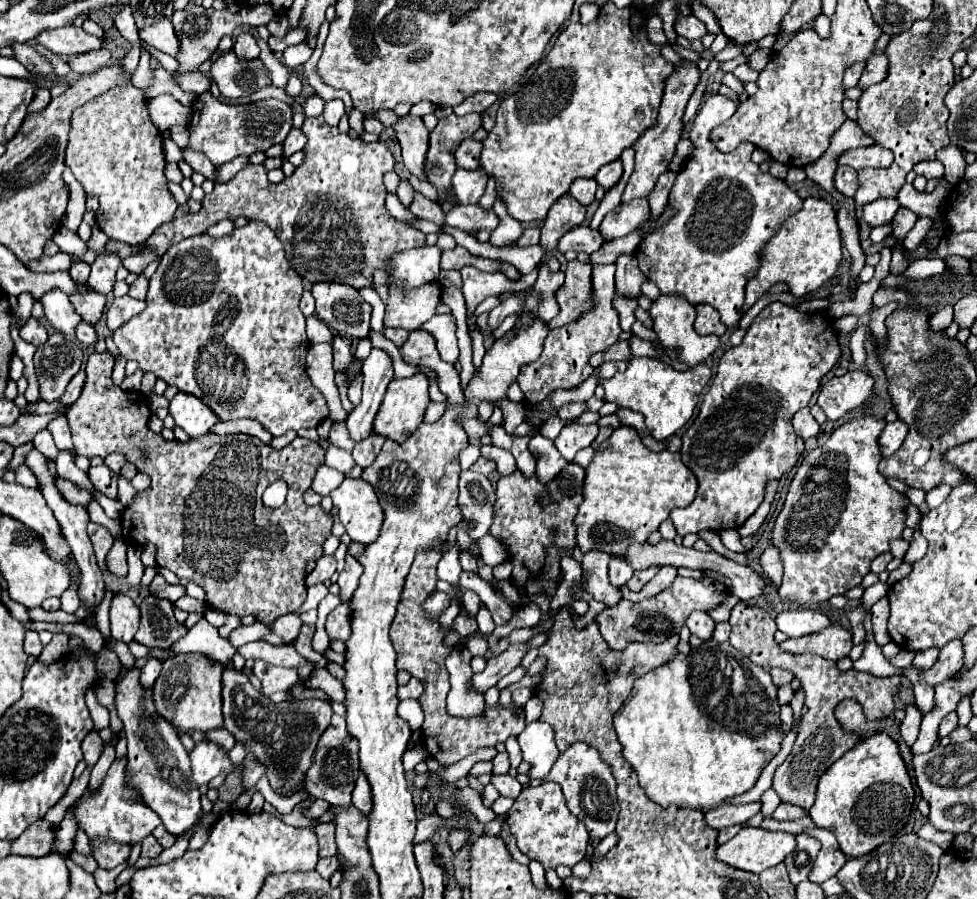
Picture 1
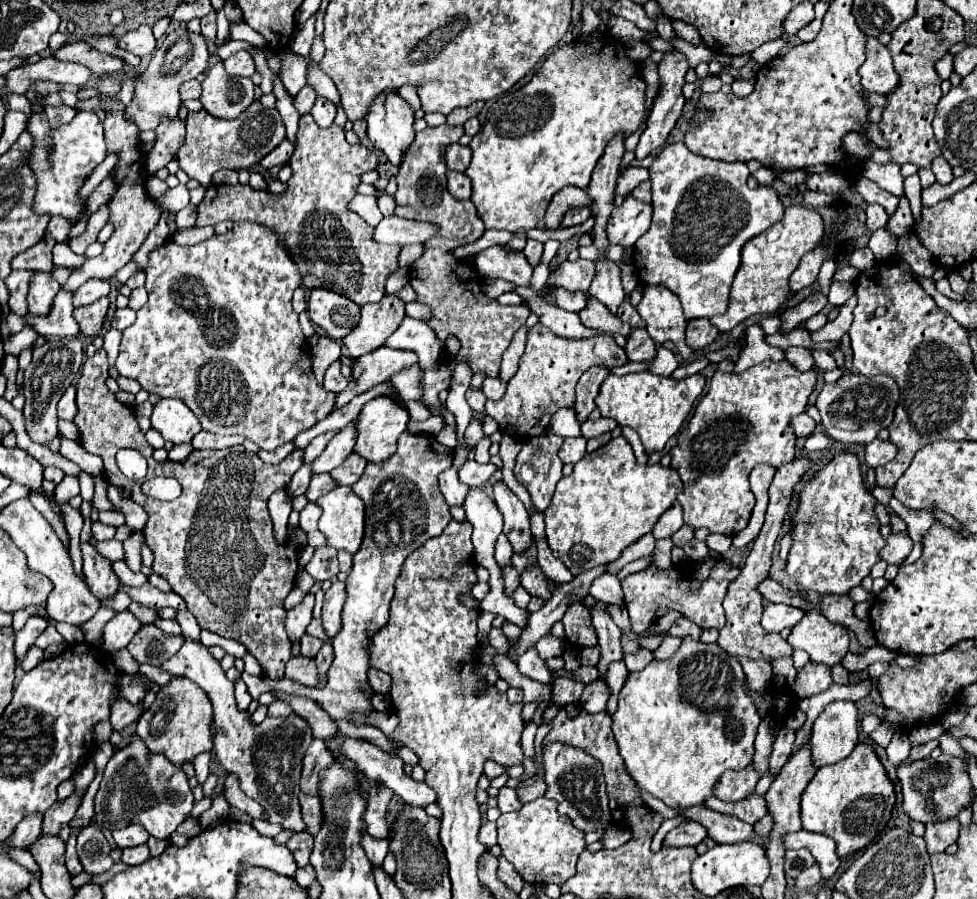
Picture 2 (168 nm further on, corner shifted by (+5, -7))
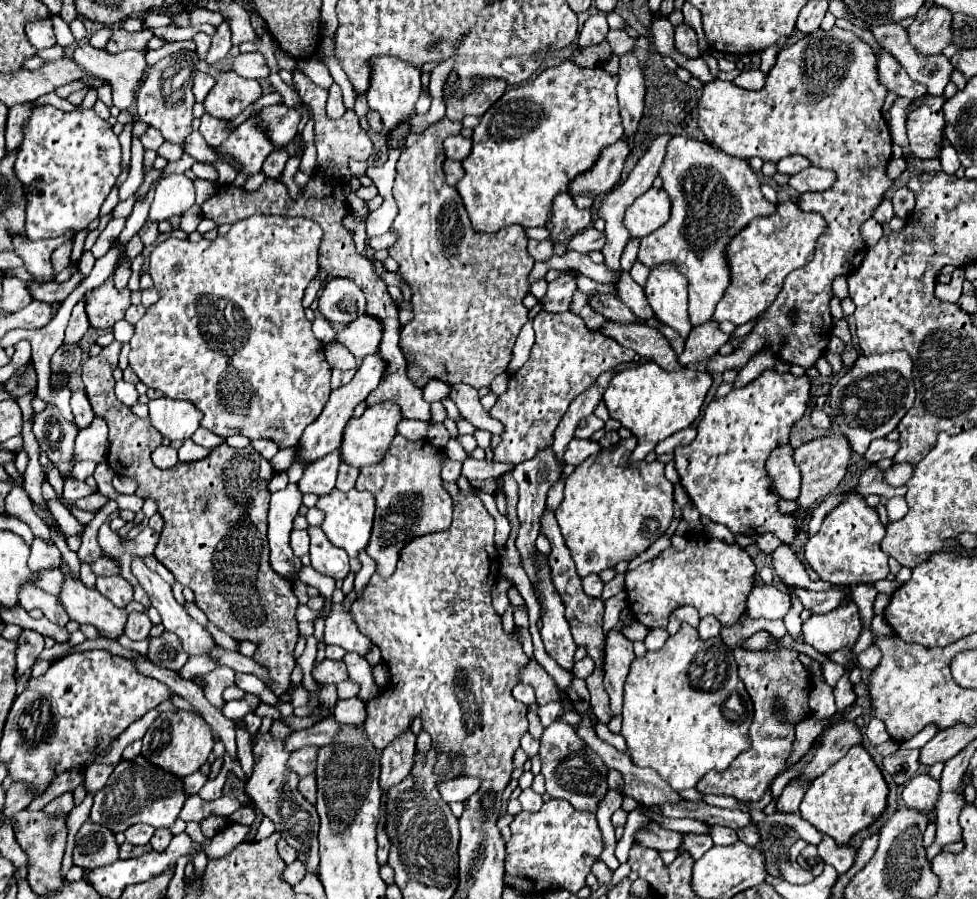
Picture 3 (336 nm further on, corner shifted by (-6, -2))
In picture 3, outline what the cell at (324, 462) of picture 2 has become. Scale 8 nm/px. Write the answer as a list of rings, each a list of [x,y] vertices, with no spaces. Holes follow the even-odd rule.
[[[340,450],[330,452],[330,454],[326,454],[324,458],[318,458],[316,462],[312,462],[312,464],[304,470],[302,480],[298,482],[300,490],[302,490],[304,494],[312,492],[312,494],[318,494],[318,496],[330,494],[330,490],[332,490],[334,484],[336,484],[336,474],[338,474],[338,466],[340,466],[340,464],[342,464]]]

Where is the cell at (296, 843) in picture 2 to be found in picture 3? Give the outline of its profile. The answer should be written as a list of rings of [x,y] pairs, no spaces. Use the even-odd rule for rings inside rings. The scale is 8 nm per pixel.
[[[282,838],[282,842],[278,842],[278,852],[282,854],[282,860],[286,860],[286,864],[298,860],[298,852],[284,838]]]

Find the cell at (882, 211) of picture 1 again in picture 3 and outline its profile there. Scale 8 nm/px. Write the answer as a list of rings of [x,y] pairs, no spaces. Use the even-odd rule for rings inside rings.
[[[882,200],[878,210],[874,212],[874,218],[880,222],[880,224],[888,224],[892,218],[894,218],[894,210],[892,210],[892,202],[890,200]]]

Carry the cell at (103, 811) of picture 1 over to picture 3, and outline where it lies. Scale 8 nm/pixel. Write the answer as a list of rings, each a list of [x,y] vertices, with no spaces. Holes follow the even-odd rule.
[[[134,824],[134,826],[130,826],[130,828],[124,832],[126,842],[130,842],[130,844],[140,844],[140,846],[148,844],[150,838],[152,838],[152,834],[154,834],[154,828],[148,826],[148,824]]]

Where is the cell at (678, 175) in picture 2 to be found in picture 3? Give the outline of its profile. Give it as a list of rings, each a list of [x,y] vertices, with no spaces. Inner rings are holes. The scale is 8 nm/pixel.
[[[674,136],[666,146],[666,156],[660,166],[660,178],[664,182],[664,190],[672,202],[672,216],[670,220],[654,230],[650,236],[640,240],[638,260],[646,266],[662,266],[664,262],[672,262],[688,280],[688,300],[690,300],[690,322],[698,326],[712,318],[716,304],[722,300],[726,288],[730,286],[730,264],[726,258],[726,248],[730,240],[744,230],[754,218],[772,216],[776,212],[776,204],[768,202],[760,192],[760,182],[754,170],[750,168],[748,160],[730,156],[716,146],[700,140],[692,140],[688,136]]]

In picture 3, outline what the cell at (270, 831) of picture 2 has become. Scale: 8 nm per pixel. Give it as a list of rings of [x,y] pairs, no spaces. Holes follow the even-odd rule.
[[[264,816],[264,818],[258,828],[258,831],[256,833],[255,840],[260,841],[264,838],[267,838],[268,836],[270,836],[274,832],[275,832],[274,823],[269,818]]]

